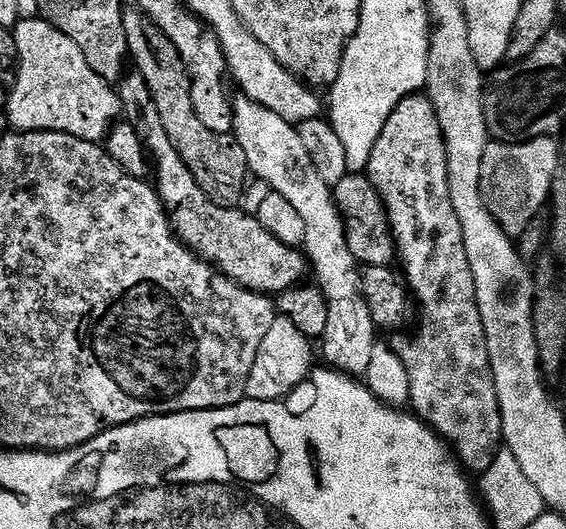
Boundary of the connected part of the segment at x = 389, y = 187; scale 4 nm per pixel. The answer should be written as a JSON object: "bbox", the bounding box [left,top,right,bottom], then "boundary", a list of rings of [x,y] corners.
{"bbox":[365,94,504,472],"boundary":[[[426,94],[411,95],[401,100],[397,109],[393,109],[385,129],[373,146],[365,174],[377,189],[383,207],[387,210],[397,259],[400,264],[403,262],[401,274],[417,304],[418,314],[419,311],[423,314],[419,328],[411,336],[399,333],[389,343],[409,373],[410,410],[455,452],[456,459],[468,472],[487,471],[489,465],[493,465],[493,457],[497,457],[504,446],[501,409],[497,401],[493,369],[489,365],[489,345],[485,345],[485,325],[481,325],[473,269],[469,269],[469,253],[465,253],[461,221],[457,221],[457,213],[453,213],[453,197],[449,197],[445,141],[437,113]]]}

